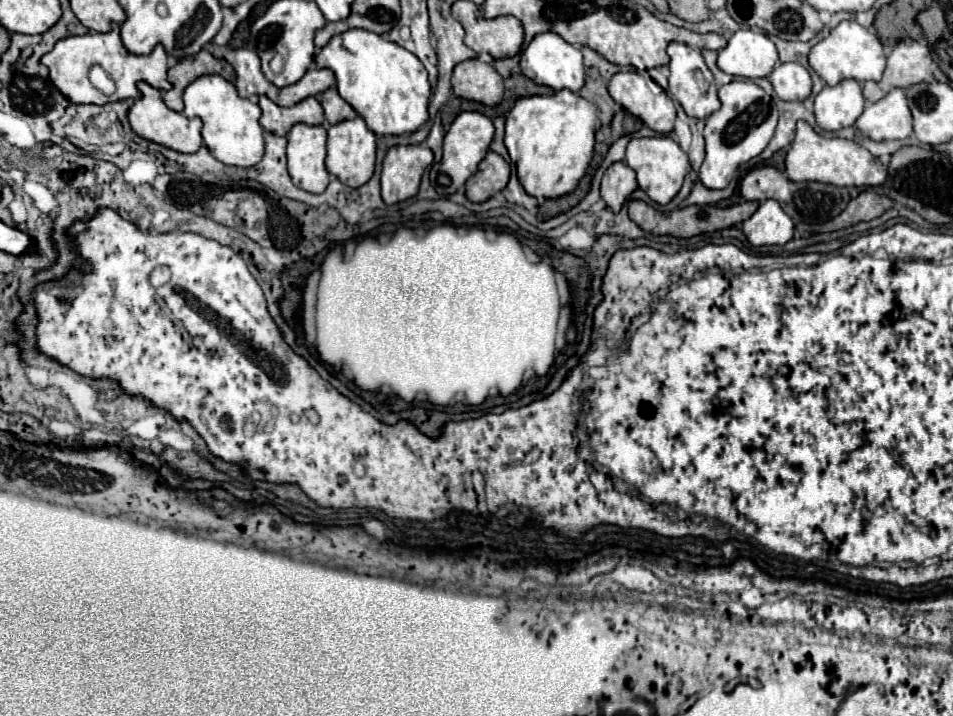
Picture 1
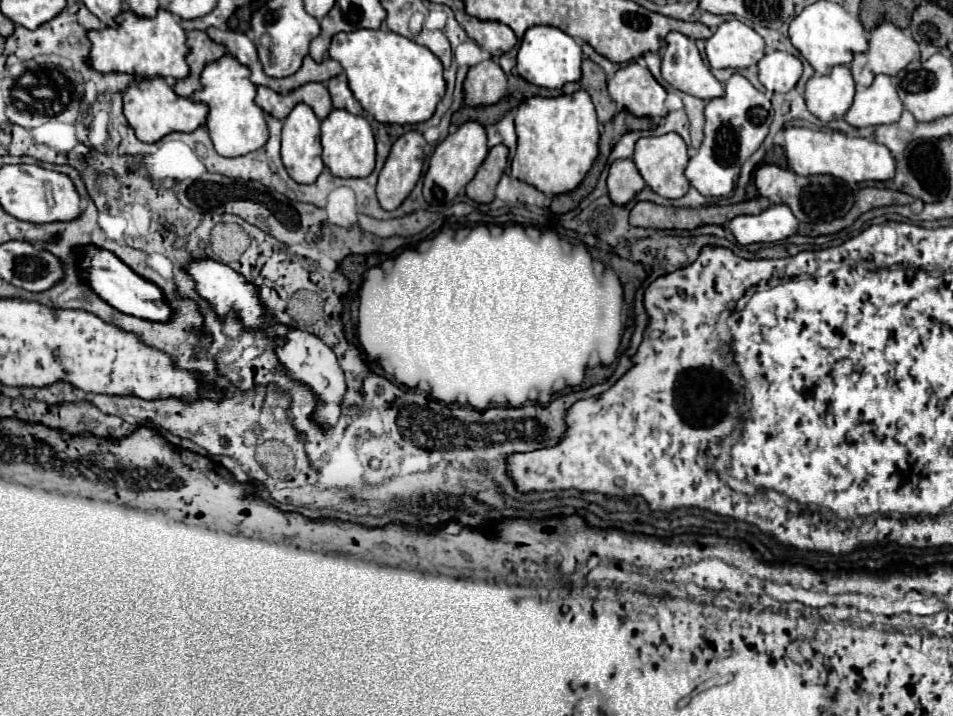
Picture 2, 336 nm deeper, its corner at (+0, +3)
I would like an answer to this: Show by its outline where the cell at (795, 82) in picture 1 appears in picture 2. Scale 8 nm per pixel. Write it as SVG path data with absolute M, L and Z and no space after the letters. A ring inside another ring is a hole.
M785 51L767 53L757 63L757 67L759 67L759 81L765 85L767 91L773 93L791 91L803 73L801 61Z

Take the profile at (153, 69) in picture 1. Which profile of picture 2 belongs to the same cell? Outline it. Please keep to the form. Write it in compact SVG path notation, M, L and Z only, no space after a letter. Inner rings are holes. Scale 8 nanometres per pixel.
M159 9L155 17L139 17L133 11L123 11L117 15L117 27L107 27L103 31L89 31L89 39L93 43L89 61L95 71L101 73L121 71L143 77L171 77L171 79L183 79L189 75L189 65L185 61L189 55L185 31L179 25L179 19L167 9Z

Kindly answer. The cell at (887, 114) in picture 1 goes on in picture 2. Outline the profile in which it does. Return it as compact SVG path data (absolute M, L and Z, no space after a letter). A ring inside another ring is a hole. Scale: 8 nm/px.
M877 75L869 87L855 93L855 101L845 113L845 121L853 127L889 125L901 117L901 111L903 105L891 77Z

